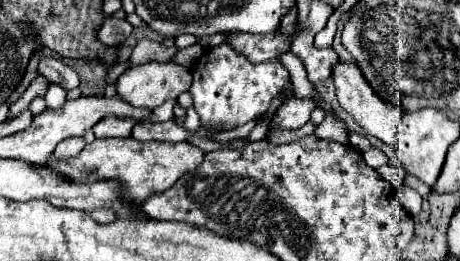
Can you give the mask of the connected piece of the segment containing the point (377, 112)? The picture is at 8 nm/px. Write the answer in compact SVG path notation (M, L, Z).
M337 60L333 66L333 80L335 80L335 88L337 88L337 100L343 106L343 110L347 110L357 120L357 124L361 124L365 128L367 134L383 140L389 146L397 146L397 132L399 132L402 120L401 108L377 98L377 94L371 90L371 86L363 78L361 70L353 62Z

